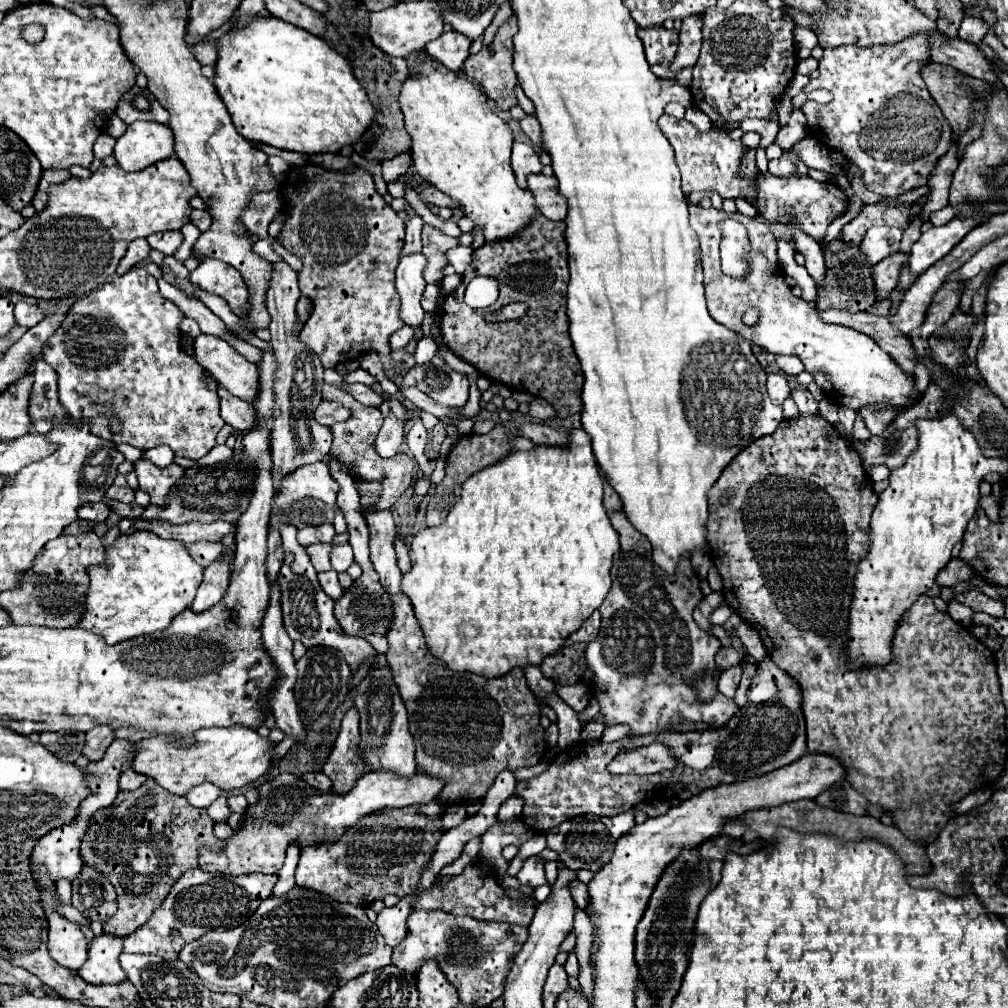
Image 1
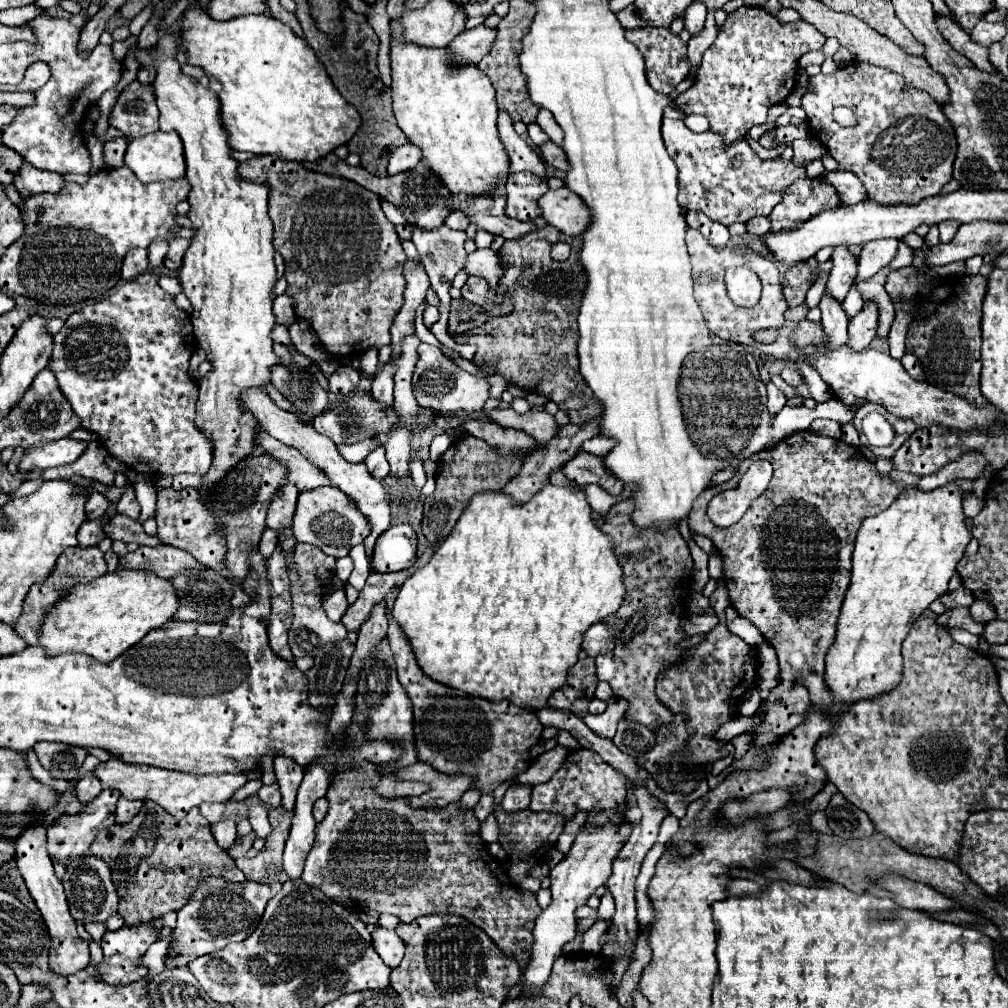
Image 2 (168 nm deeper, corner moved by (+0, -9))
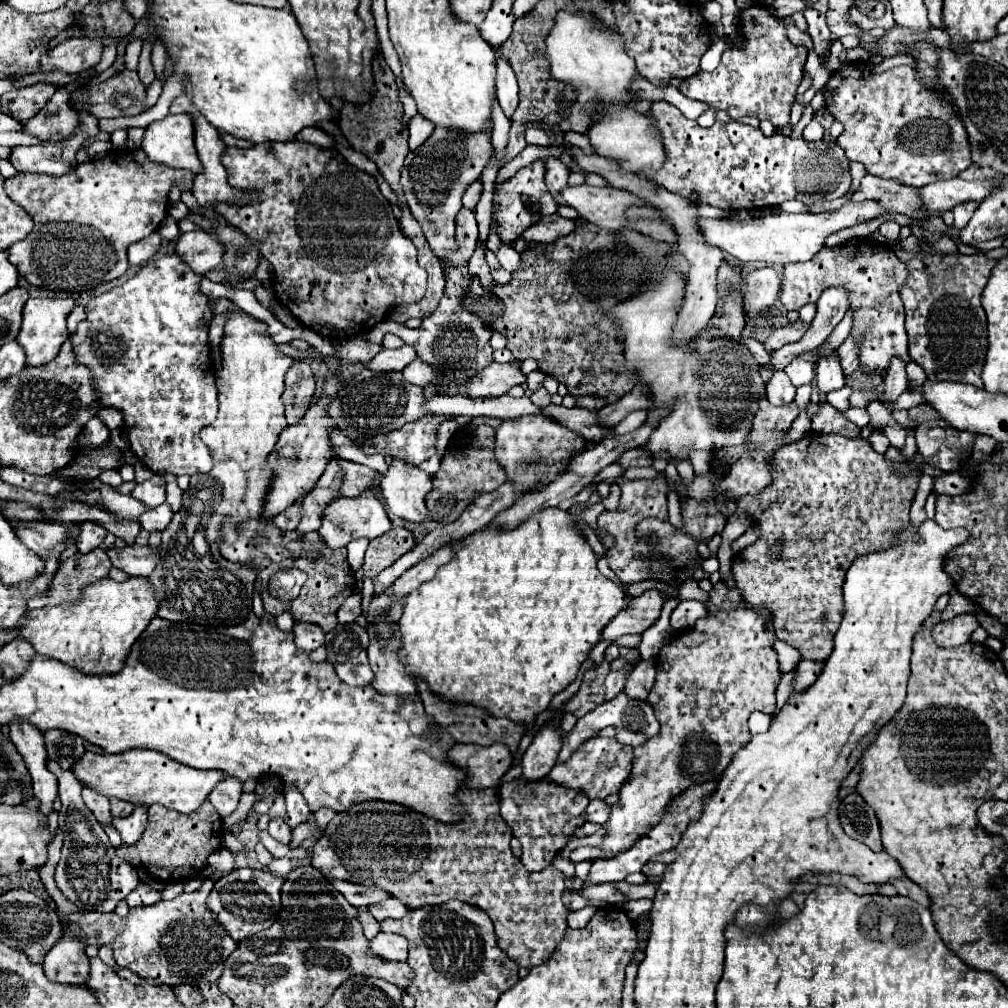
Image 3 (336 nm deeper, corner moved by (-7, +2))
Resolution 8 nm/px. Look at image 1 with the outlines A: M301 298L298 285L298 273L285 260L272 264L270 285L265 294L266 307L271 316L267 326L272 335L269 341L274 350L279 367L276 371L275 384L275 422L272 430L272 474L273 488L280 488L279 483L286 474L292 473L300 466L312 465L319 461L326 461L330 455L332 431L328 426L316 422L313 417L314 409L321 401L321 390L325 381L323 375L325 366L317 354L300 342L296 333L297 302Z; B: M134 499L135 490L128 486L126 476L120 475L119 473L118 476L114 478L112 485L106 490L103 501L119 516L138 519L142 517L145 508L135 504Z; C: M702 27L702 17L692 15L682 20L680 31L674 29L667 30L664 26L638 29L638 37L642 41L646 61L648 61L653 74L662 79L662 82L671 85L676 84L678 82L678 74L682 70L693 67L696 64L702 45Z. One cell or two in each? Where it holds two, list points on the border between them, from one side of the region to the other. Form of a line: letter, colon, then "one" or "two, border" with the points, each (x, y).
A: one
B: two, border (105, 498), (108, 497), (122, 502), (133, 502)
C: two, border (679, 31), (677, 49), (667, 66), (668, 75), (660, 78)

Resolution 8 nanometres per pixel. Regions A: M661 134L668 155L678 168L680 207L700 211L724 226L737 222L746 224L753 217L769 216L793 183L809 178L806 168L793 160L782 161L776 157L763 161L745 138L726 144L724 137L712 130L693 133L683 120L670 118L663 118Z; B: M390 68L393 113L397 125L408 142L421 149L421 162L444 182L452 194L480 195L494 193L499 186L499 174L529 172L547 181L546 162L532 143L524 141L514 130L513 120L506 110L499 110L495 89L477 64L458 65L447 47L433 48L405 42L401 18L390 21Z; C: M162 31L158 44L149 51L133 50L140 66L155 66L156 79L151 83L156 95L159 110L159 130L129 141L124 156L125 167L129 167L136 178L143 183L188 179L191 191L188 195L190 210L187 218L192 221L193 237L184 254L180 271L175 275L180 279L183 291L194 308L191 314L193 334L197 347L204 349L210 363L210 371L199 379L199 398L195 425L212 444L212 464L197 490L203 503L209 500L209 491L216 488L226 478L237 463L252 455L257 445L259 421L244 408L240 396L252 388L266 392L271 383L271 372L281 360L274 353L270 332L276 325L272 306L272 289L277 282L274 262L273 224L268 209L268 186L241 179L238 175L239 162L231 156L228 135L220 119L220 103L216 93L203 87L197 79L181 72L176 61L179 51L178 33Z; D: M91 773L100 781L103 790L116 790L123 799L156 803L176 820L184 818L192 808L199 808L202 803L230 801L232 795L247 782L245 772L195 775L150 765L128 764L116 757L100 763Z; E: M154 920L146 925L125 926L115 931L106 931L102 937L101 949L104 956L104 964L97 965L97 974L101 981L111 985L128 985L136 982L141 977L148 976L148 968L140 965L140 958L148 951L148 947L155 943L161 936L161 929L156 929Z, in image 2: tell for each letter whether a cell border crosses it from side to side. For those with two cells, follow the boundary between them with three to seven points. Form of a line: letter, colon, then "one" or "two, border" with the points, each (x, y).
A: one
B: two, border (499, 110), (496, 118), (497, 135), (506, 151), (509, 171)
C: two, border (159, 130), (168, 131), (172, 129), (181, 140), (185, 161), (185, 177)
D: one
E: one

